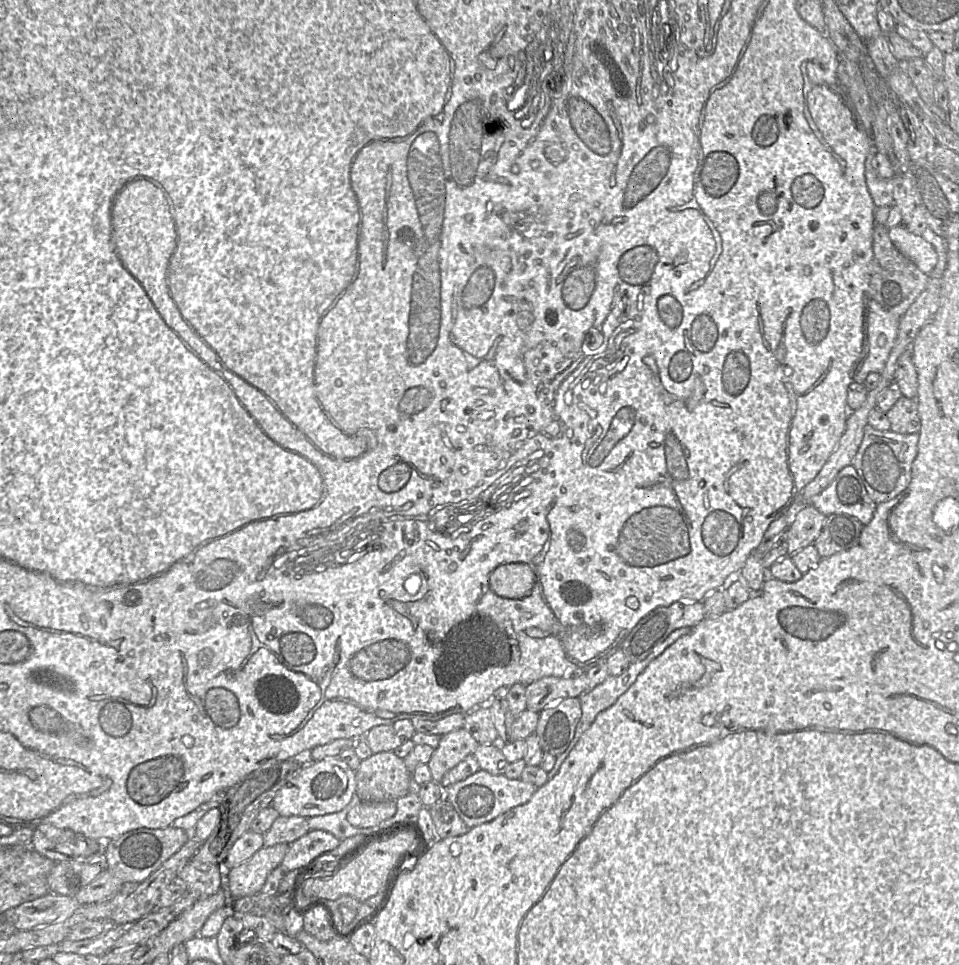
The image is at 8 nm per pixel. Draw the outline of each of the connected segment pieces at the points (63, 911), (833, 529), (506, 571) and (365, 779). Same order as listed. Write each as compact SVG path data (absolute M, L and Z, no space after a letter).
M48 893L2 914L18 931L32 930L70 917L82 905L74 898Z
M834 513L826 516L821 533L813 542L821 558L848 550L859 542L864 525L855 517Z
M521 562L497 566L489 577L490 589L499 597L519 599L528 595L535 585L533 569Z
M392 751L373 753L356 770L356 795L362 802L396 801L411 790L411 774Z

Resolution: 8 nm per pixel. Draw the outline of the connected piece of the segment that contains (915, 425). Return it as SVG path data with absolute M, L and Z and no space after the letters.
M900 396L893 407L886 412L890 421L890 430L900 434L919 433L921 420L918 402L915 398Z

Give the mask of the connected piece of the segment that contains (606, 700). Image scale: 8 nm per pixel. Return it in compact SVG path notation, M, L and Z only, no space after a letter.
M646 658L637 663L630 663L627 670L620 676L609 675L601 684L579 697L581 718L577 724L574 737L565 752L556 757L553 768L547 772L548 779L553 778L558 773L570 751L580 737L590 728L596 716L611 707L633 685L650 662L650 659Z

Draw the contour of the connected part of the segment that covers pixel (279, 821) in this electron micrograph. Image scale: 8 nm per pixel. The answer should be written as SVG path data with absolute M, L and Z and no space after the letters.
M281 816L274 821L263 835L264 846L291 844L310 830L306 817Z

